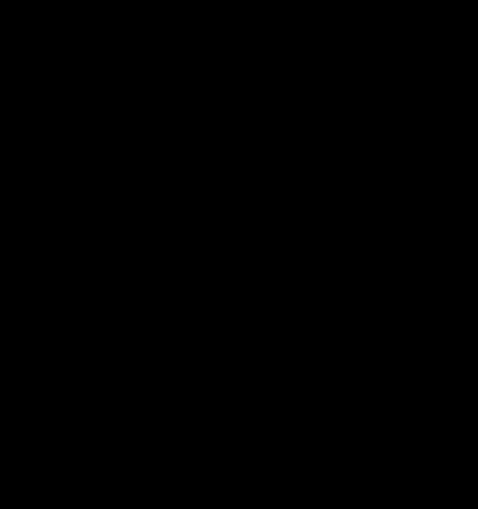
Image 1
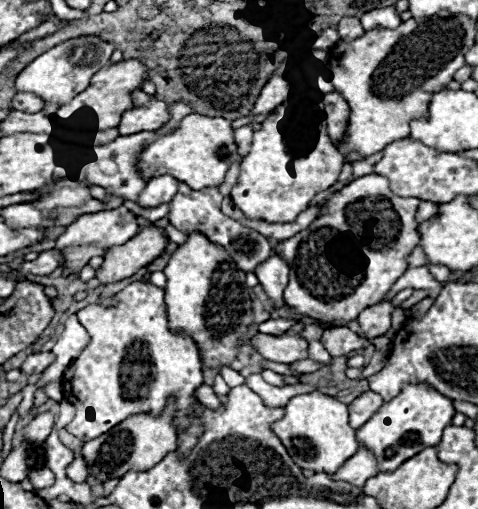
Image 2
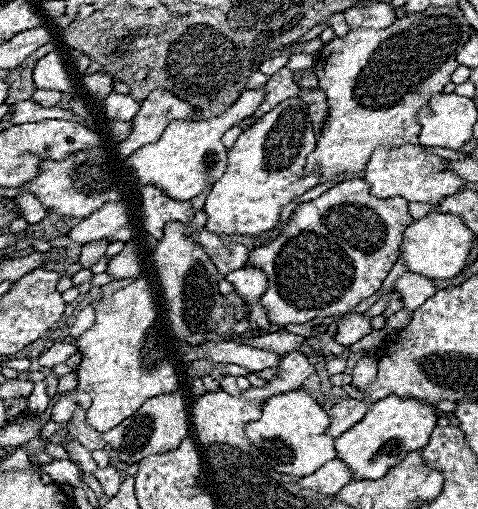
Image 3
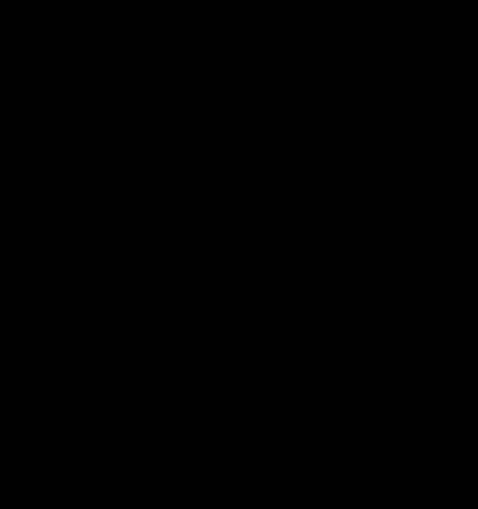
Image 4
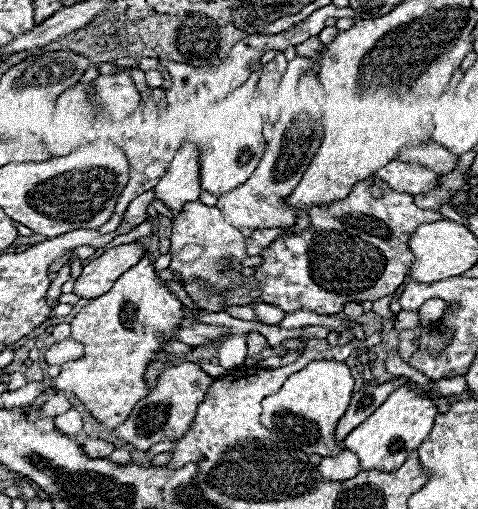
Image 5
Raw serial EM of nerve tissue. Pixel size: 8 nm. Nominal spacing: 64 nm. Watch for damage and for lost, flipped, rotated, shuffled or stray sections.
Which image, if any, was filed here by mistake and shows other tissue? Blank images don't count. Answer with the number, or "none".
none

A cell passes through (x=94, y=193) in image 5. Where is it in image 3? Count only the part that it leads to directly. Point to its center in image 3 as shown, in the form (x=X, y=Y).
(x=89, y=178)

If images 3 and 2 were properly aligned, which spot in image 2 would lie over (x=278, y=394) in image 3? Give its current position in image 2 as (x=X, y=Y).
(x=298, y=385)

